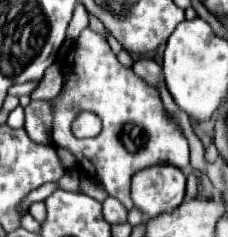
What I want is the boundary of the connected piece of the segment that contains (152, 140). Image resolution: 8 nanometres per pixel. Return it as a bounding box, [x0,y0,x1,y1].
[53,27,189,209]

